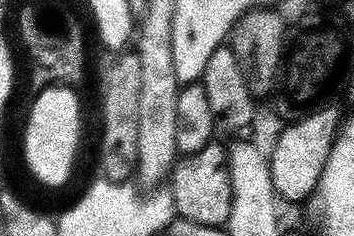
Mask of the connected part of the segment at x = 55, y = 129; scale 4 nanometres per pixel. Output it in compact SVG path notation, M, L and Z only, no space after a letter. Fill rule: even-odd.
M54 83L46 86L35 97L31 110L27 113L27 126L23 129L23 161L27 169L43 185L55 189L71 177L71 168L75 165L75 152L79 149L79 97L74 88Z

